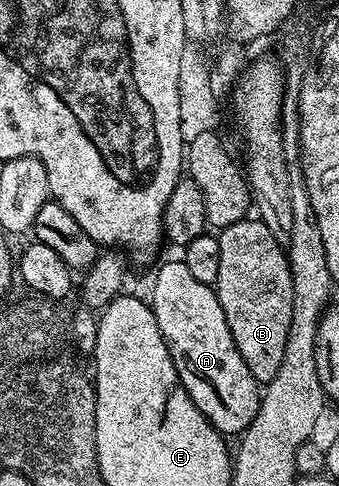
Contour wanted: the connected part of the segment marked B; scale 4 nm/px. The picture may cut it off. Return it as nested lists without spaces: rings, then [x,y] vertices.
[[[246,218],[220,229],[217,241],[219,278],[215,291],[219,306],[223,306],[227,330],[231,330],[243,362],[247,362],[247,370],[251,370],[258,385],[264,386],[279,374],[283,350],[287,350],[287,334],[291,334],[293,287],[289,258],[259,218]]]

